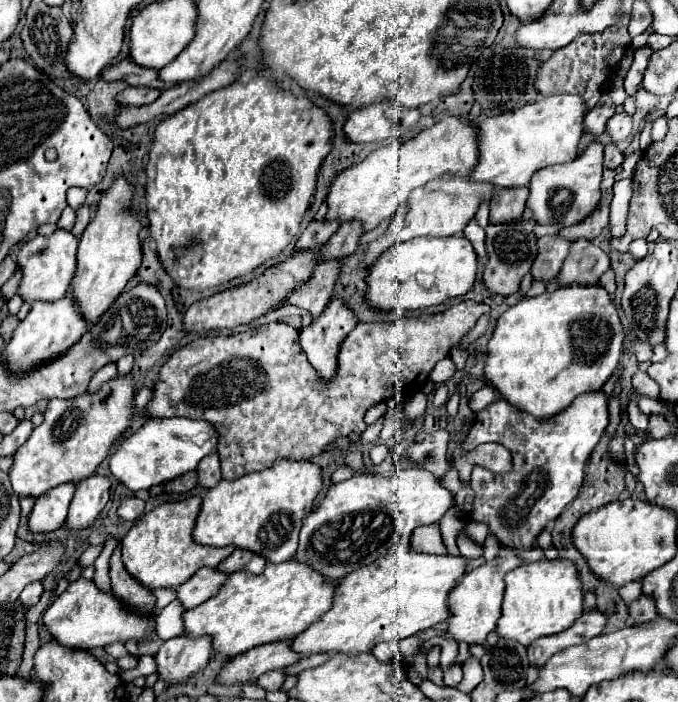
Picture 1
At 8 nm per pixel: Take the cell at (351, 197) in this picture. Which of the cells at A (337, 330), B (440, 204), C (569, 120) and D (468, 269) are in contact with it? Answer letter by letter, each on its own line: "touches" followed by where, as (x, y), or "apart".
A: apart
B: touches (434, 179)
C: touches (478, 148)
D: apart

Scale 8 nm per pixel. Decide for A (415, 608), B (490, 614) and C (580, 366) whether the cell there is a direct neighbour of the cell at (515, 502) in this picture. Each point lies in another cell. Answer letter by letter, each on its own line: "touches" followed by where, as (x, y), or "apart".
A: apart
B: touches (508, 547)
C: touches (550, 417)

